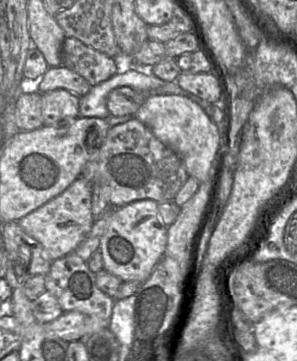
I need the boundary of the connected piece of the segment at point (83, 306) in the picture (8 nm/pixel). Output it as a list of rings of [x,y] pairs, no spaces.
[[[74,253],[52,262],[46,275],[46,290],[55,296],[63,312],[80,312],[85,316],[85,337],[109,328],[114,299],[103,293],[93,273],[82,258]]]

